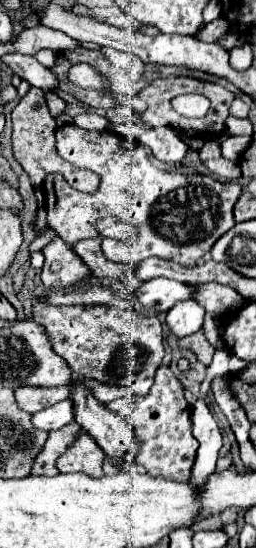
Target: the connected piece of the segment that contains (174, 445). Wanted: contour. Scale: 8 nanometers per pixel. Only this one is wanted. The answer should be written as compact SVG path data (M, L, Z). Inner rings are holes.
M160 366L150 393L144 397L122 397L106 405L110 411L114 411L126 421L134 439L140 441L138 465L146 467L146 471L154 477L162 475L168 479L186 481L190 475L190 467L194 465L198 441L192 435L190 405L184 397L184 391L184 385L176 379L170 368Z

